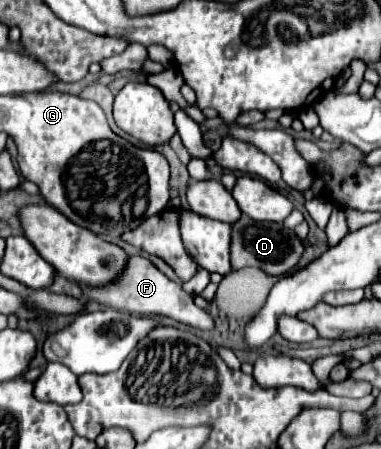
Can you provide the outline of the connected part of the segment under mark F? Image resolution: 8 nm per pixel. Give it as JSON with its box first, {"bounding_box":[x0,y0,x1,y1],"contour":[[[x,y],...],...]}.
{"bounding_box":[83,255,213,329],"contour":[[[139,255],[129,257],[123,273],[117,275],[109,285],[85,287],[83,293],[89,299],[103,303],[107,307],[113,307],[113,309],[123,309],[123,311],[129,311],[135,315],[163,315],[163,317],[171,317],[179,323],[193,325],[197,329],[213,329],[213,319],[209,317],[209,313],[205,309],[195,307],[193,297],[189,293],[185,293],[179,283],[167,279],[149,259],[139,257]]]}

